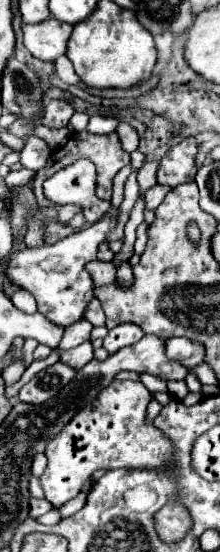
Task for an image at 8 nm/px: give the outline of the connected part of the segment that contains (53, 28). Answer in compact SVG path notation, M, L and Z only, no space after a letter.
M47 18L39 24L23 24L23 44L25 48L43 62L53 62L67 52L67 42L73 26Z

